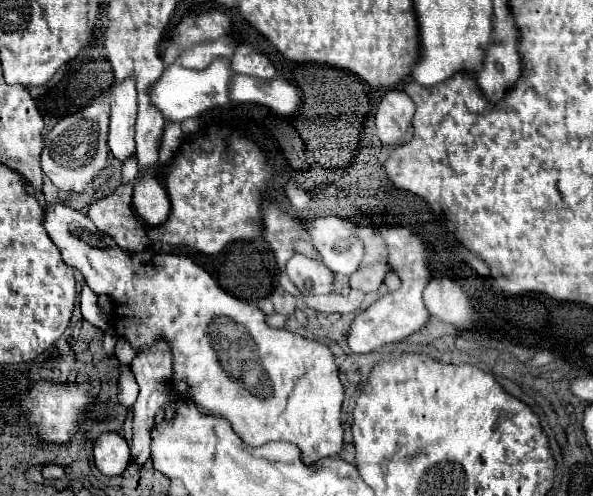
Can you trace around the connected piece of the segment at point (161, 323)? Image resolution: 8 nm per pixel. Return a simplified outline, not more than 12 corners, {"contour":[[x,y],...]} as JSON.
{"contour":[[43,225],[137,353],[253,447],[341,453],[323,343],[267,327],[189,257]]}

